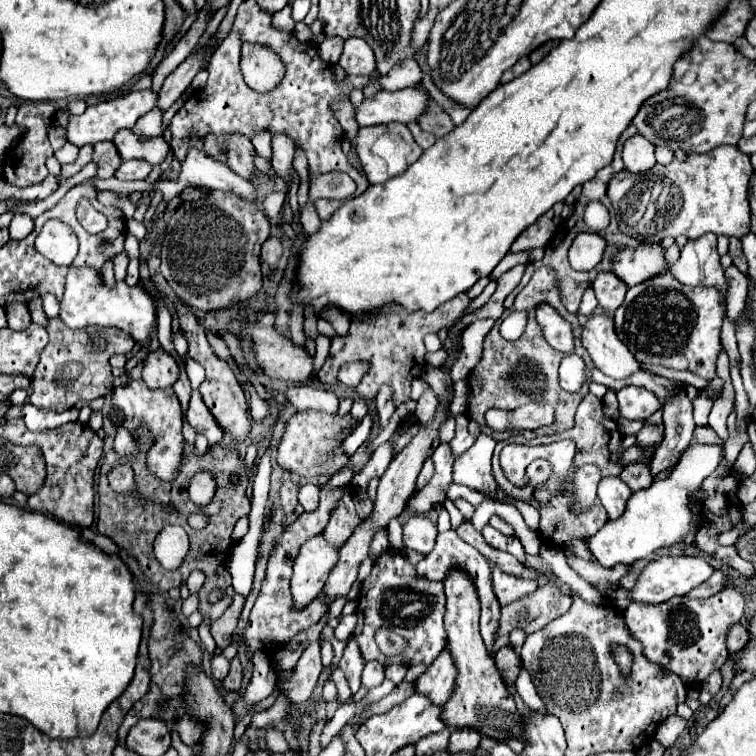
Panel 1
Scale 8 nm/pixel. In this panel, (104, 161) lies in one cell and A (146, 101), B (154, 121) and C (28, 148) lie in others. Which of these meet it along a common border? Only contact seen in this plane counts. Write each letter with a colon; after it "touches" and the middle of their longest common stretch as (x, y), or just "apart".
A: touches (103, 140)
B: apart
C: apart

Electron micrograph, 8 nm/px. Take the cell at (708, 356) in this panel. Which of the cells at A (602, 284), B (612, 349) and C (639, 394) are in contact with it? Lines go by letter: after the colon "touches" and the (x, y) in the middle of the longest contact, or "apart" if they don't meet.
A: touches (621, 303)
B: touches (623, 343)
C: apart

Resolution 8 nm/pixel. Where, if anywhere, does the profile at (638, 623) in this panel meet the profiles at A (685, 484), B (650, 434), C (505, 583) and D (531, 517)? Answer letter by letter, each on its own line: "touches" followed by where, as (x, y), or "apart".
A: apart
B: apart
C: apart
D: apart

